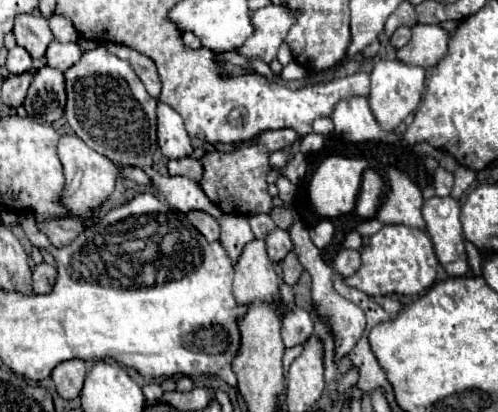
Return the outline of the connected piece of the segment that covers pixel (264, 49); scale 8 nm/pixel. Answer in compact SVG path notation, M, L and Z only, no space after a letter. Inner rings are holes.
M268 5L252 13L252 23L256 27L254 35L238 49L244 57L260 57L270 63L280 43L286 39L290 27L298 19L298 13L286 5Z

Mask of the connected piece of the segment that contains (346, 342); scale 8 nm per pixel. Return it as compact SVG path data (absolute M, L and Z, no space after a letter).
M294 223L290 227L290 237L292 237L292 243L294 243L294 251L298 253L298 259L300 263L304 265L304 269L310 273L312 277L312 301L314 301L314 311L318 315L324 315L330 325L332 325L332 331L336 335L336 359L340 355L346 355L360 339L364 327L366 327L366 317L362 313L362 309L358 309L354 303L346 301L344 297L340 297L334 287L332 287L332 269L322 261L320 257L320 251L316 249L316 245L310 241L308 237L308 229L302 225L302 223Z

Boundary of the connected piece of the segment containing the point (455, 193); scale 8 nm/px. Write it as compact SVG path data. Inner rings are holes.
M460 166L454 173L454 185L451 196L459 199L462 194L476 181L476 172Z

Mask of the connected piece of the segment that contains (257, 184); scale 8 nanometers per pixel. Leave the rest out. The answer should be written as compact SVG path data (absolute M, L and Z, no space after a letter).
M278 129L278 131L264 131L256 137L254 143L246 147L236 147L232 153L220 153L220 151L206 151L204 157L200 159L204 173L202 179L198 181L200 189L206 193L206 197L218 205L224 213L230 215L260 215L260 213L270 213L274 203L268 193L268 183L266 175L270 171L270 155L274 151L286 149L296 141L296 131L294 129Z

